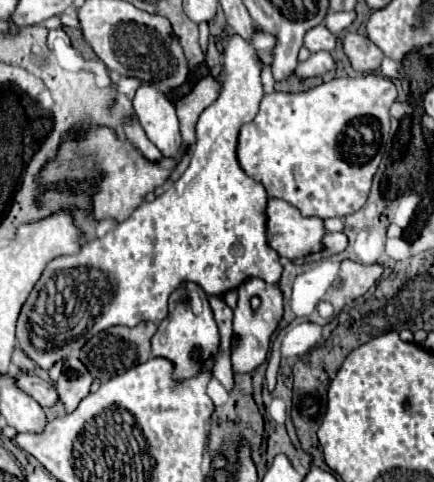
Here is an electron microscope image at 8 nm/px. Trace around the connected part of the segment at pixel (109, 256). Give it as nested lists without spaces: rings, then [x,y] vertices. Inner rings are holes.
[[[255,26],[255,32],[253,32],[253,38],[251,38],[251,40],[245,40],[245,38],[241,38],[239,34],[229,36],[229,42],[227,42],[225,54],[223,54],[221,90],[219,90],[217,100],[215,100],[211,106],[207,106],[207,108],[201,112],[199,120],[197,120],[197,126],[195,126],[195,130],[197,130],[197,140],[195,140],[195,146],[193,146],[191,164],[189,164],[189,168],[183,172],[183,176],[181,176],[177,182],[173,182],[171,186],[165,186],[165,188],[163,188],[163,194],[157,196],[155,202],[143,202],[143,204],[141,204],[127,220],[123,220],[115,230],[107,232],[103,238],[95,238],[95,240],[87,242],[87,244],[81,248],[79,254],[73,254],[73,256],[59,256],[59,258],[55,258],[55,260],[51,260],[51,262],[47,264],[47,268],[43,270],[39,282],[35,284],[35,288],[33,288],[33,292],[29,294],[27,302],[23,304],[21,314],[19,314],[19,320],[17,320],[17,346],[19,346],[19,348],[25,352],[25,356],[31,358],[41,370],[49,370],[55,362],[59,362],[59,360],[71,356],[73,352],[79,352],[79,350],[85,346],[85,342],[87,342],[91,336],[95,336],[97,332],[101,332],[101,330],[107,330],[107,328],[111,328],[111,326],[135,326],[137,322],[145,322],[145,320],[161,322],[161,320],[167,316],[167,300],[169,300],[171,292],[177,290],[183,282],[197,282],[197,284],[203,288],[203,292],[205,292],[207,296],[221,296],[221,298],[223,298],[223,294],[227,294],[229,290],[235,290],[237,286],[241,286],[241,282],[245,282],[247,278],[261,278],[261,280],[273,282],[273,284],[279,282],[281,272],[283,272],[283,266],[281,266],[281,262],[279,262],[279,254],[277,254],[277,252],[269,246],[269,242],[267,242],[267,214],[265,214],[265,208],[267,208],[269,196],[267,196],[265,188],[263,188],[259,182],[255,182],[253,178],[249,178],[249,176],[241,170],[241,166],[237,166],[237,134],[239,134],[239,128],[241,128],[245,122],[251,122],[251,120],[255,118],[255,114],[257,114],[257,110],[259,110],[259,102],[261,102],[261,98],[265,96],[263,84],[261,84],[261,66],[271,66],[275,42],[277,42],[275,36],[269,34],[269,32],[265,32],[265,30],[261,30],[259,26]],[[235,244],[241,244],[243,254],[235,254],[235,252],[233,252],[233,246],[235,246]]]

